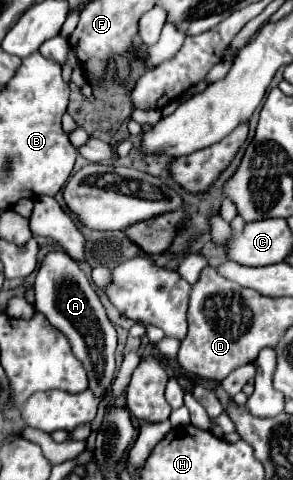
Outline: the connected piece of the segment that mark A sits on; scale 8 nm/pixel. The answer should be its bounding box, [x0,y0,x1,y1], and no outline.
[34,250,116,398]

